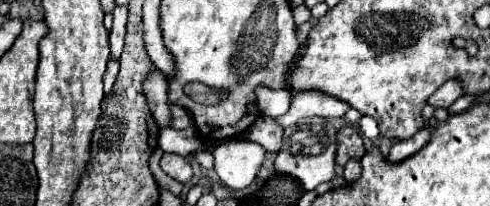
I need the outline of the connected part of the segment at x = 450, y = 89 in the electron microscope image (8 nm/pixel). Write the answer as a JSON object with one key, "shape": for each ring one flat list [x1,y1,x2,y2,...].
{"shape":[[449,79,445,85,441,85,441,89,437,89,437,93,433,93,433,99,429,99,429,105,439,107,449,107,451,103,455,103,459,97,463,95,463,85,457,79]]}

